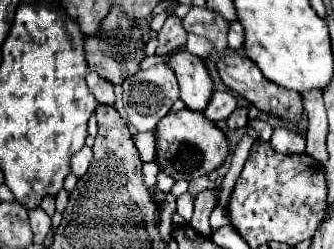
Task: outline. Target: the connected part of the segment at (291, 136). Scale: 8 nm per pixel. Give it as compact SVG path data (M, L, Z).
M275 127L271 135L271 147L279 153L303 153L305 151L305 137L289 127Z

